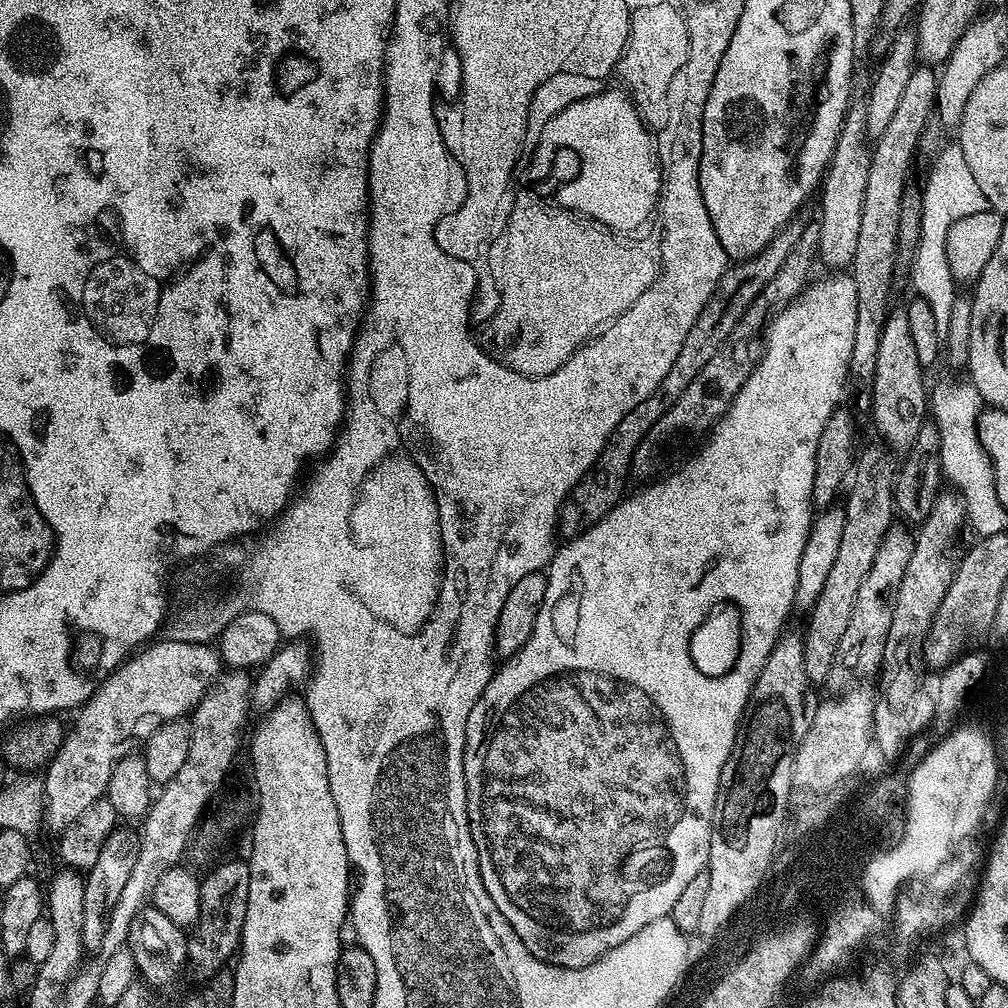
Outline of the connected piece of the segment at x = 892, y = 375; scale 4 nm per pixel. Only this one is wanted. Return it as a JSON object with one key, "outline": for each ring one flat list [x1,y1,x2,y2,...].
{"outline":[[893,311,884,321,884,329,878,338,878,362,874,370,874,378,870,381,870,388,872,388,872,420,876,423,876,432,885,440,883,443,889,449,892,447,897,454,903,454,910,446,914,446,918,426,922,426,922,422,930,412,930,396,926,388,924,392,924,372,925,369,918,362,918,350,914,350,910,322,906,322,906,311]]}

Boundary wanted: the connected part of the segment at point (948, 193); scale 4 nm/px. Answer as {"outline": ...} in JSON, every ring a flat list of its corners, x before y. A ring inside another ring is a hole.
{"outline":[[952,142,937,154,936,161,928,172,928,181,925,182,924,188,922,187,920,205,920,241,911,257,912,288,916,291,913,293,925,300,930,310,934,310,934,322,938,322,938,326,943,330,946,322,950,322,950,310,958,295,958,284,951,276,950,266,947,264,947,231,958,219,989,209,986,194,982,194,978,181,974,179,970,165,966,162,966,154,962,154,959,143]]}

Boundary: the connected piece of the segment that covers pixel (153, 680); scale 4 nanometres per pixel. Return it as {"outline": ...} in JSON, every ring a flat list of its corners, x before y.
{"outline":[[187,638,181,640,160,640,141,647,135,654,114,669,105,678,96,692,75,713,76,721,67,729,58,754,43,769,44,803,46,805,47,827,62,830,74,822,94,802,105,799,106,789,110,782,112,767,123,756,129,755,132,740,147,741,148,735,167,720,178,720,187,717,195,709,202,697,208,693,212,683,222,671,219,652,208,642,193,642]]}

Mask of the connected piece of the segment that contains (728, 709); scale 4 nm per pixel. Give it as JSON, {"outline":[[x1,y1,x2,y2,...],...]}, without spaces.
{"outline":[[828,274,828,275,832,275,832,276,824,276,824,277,822,277,822,278,821,278,821,280,816,280,816,279,813,279,813,280,812,280,812,281,811,281,811,283,809,283,809,285,808,285,808,287,807,287,807,288,805,288,805,289,804,289,804,291,803,291,803,292,801,292,801,293,800,293,800,295,798,295,798,296,796,296,796,297,795,297,795,298,794,298,794,299,792,299,792,302,791,302,791,303,790,303,790,304,788,304,788,305,787,305,787,306,785,306,785,308,781,308,781,309,779,309,779,311,777,311,777,312,776,312,776,313,775,313,775,315,773,315,773,316,772,316,772,317,771,317,771,320,770,320,770,323,769,323,769,324,768,324,768,325,767,325,767,328,766,328,766,336,767,336,767,332,768,332,768,345,766,345,766,346,765,346,765,348,764,348,764,357,762,357,762,358,761,358,761,360,760,360,760,357,759,357,759,359,757,359,757,360,756,360,756,361,755,361,755,364,754,364,754,367,753,367,753,370,752,370,752,373,751,373,751,374,750,374,750,375,748,375,748,377,747,377,747,378,746,378,746,382,745,382,745,383,744,383,744,385,742,385,742,387,740,387,740,389,739,389,739,390,738,390,738,394,737,394,737,395,736,395,736,396,735,396,735,398,734,398,734,399,733,399,733,400,732,400,732,404,731,404,731,405,730,405,730,407,728,407,728,408,727,408,727,410,725,410,725,411,724,411,724,415,723,415,723,416,721,416,721,417,720,417,720,420,719,420,719,421,717,421,717,423,716,423,716,424,715,424,715,425,713,425,713,427,712,427,712,430,711,430,711,433,710,433,710,435,709,435,709,436,708,436,708,437,707,437,707,439,705,439,705,440,704,440,704,441,703,441,703,443,701,443,701,444,700,444,700,445,699,445,699,448,698,448,698,451,697,451,697,452,696,452,696,454,697,454,697,456,698,456,698,458,697,458,697,459,696,459,696,460,691,460,691,462,689,462,689,463,688,463,688,469,683,469,683,470,681,470,681,472,680,472,680,476,672,476,672,477,670,477,670,478,666,478,666,483,664,483,664,484,656,484,656,489,655,489,655,490,649,490,649,492,643,492,643,494,640,494,640,493,639,493,639,492,637,492,637,491,633,491,633,492,632,492,632,493,631,493,631,494,628,494,628,495,625,495,625,497,624,497,624,499,623,499,623,500,621,500,621,501,620,501,620,503,619,503,619,504,616,504,616,505,615,505,615,506,614,506,614,510,610,510,610,514,606,514,606,518,602,518,602,519,601,519,601,520,600,520,600,521,598,521,598,522,597,522,597,523,596,523,596,524,595,524,595,525,594,525,594,526,590,526,590,527,589,527,589,528,588,528,588,529,586,529,586,530,585,530,585,532,582,532,582,533,580,533,580,535,579,535,579,536,573,536,573,537,571,537,571,539,569,539,569,540,568,540,568,541,567,541,567,542,564,542,564,543,568,543,568,544,563,544,563,543,561,543,561,544,560,544,560,545,559,545,559,547,557,547,557,549,556,549,556,554,555,554,555,556,553,556,553,558,552,558,552,562,551,562,551,564,549,564,549,565,548,565,548,567,547,567,547,569,546,569,546,575,547,575,547,578,548,578,548,585,547,585,547,586,546,586,546,598,545,598,545,599,544,599,544,601,543,601,543,602,542,602,542,606,541,606,541,607,540,607,540,613,539,613,539,614,538,614,538,618,537,618,537,619,536,619,536,621,535,621,535,622,534,622,534,634,530,634,530,638,529,638,529,639,528,639,528,641,527,641,527,642,526,642,526,646,522,646,522,650,518,650,518,654,517,654,517,655,516,655,516,656,509,656,509,657,507,657,507,659,505,659,505,660,504,660,504,661,503,661,503,663,501,663,501,664,504,664,504,665,502,665,502,666,501,666,501,668,500,668,500,665,499,665,499,667,497,667,497,668,496,668,496,669,495,669,495,671,493,671,493,674,492,674,492,677,491,677,491,678,490,678,490,682,489,682,489,683,488,683,488,685,487,685,487,686,486,686,486,690,485,690,485,691,484,691,484,693,483,693,483,694,482,694,482,695,481,695,481,696,480,696,480,697,479,697,479,698,478,698,478,702,474,702,474,710,470,710,470,718,469,718,469,719,468,719,468,721,467,721,467,722,466,722,466,742,465,742,465,743,464,743,464,777,465,777,465,778,466,778,466,798,467,798,467,799,468,799,468,825,469,825,469,826,470,826,470,830,471,830,471,831,472,831,472,841,473,841,473,842,474,842,474,846,475,846,475,847,476,847,476,849,477,849,477,850,478,850,478,858,479,858,479,859,480,859,480,873,481,873,481,874,482,874,482,882,483,882,483,883,484,883,484,885,485,885,485,886,486,886,486,894,490,894,490,898,491,898,491,899,492,899,492,901,493,901,493,902,494,902,494,906,498,906,498,910,499,910,499,911,500,911,500,913,501,913,501,914,502,914,502,918,506,918,506,922,510,922,510,926,511,926,511,927,512,927,512,928,513,928,513,929,514,929,514,930,515,930,515,932,516,932,516,933,517,933,517,934,518,934,518,938,522,938,522,942,523,942,523,943,524,943,524,945,525,945,525,946,526,946,526,950,530,950,530,954,534,954,534,955,535,955,535,956,537,956,537,957,538,957,538,958,539,958,539,960,541,960,541,961,542,961,542,962,546,962,546,963,547,963,547,964,553,964,553,965,554,965,554,966,562,966,562,967,563,967,563,968,585,968,585,967,586,967,586,966,590,966,590,962,594,962,594,961,595,961,595,960,597,960,597,958,598,958,598,957,600,957,600,956,605,956,605,954,606,954,606,953,608,953,608,952,609,952,609,951,610,951,610,950,614,950,614,946,622,946,622,942,626,942,626,938,634,938,634,934,638,934,638,930,642,930,642,926,646,926,646,925,647,925,647,924,649,924,649,923,650,923,650,922,654,922,654,921,655,921,655,920,663,920,663,919,665,919,665,917,667,917,667,916,668,916,668,915,669,915,669,913,671,913,671,911,672,911,672,907,673,907,673,906,674,906,674,902,678,902,678,894,682,894,682,890,684,890,684,889,685,889,685,887,686,887,686,886,687,886,687,885,689,885,689,883,690,883,690,882,691,882,691,881,693,881,693,880,694,880,694,879,698,879,698,878,700,878,700,877,701,877,701,876,702,876,702,873,703,873,703,872,704,872,704,871,705,871,705,869,707,869,707,866,708,866,708,855,709,855,709,854,710,854,710,842,672,842,672,836,666,836,666,810,660,810,660,804,672,804,672,796,680,796,680,788,688,788,688,780,696,780,696,772,688,772,688,764,696,764,696,756,712,756,712,748,732,748,732,747,730,747,730,745,729,745,729,744,728,744,728,732,736,732,736,730,737,730,737,728,739,728,739,727,740,727,740,719,742,719,742,718,743,718,743,717,744,717,744,708,745,708,745,706,746,706,746,705,747,705,747,704,748,704,748,699,749,699,749,698,750,698,750,694,751,694,751,693,752,693,752,687,753,687,753,686,754,686,754,682,755,682,755,681,756,681,756,679,757,679,757,678,758,678,758,674,762,674,762,670,763,670,763,669,764,669,764,667,765,667,765,666,766,666,766,658,770,658,770,654,771,654,771,653,772,653,772,651,773,651,773,650,774,650,774,646,775,646,775,645,776,645,776,642,777,642,777,640,779,640,779,639,781,639,781,636,782,636,782,633,783,633,783,632,784,632,784,631,785,631,785,629,784,629,784,630,783,630,783,628,784,628,784,623,786,623,786,622,787,622,787,620,788,620,788,615,790,615,790,614,791,614,791,615,793,615,793,612,794,612,794,609,793,609,793,607,792,607,792,603,793,603,793,602,794,602,794,590,795,590,795,589,796,589,796,587,797,587,797,586,798,586,798,562,799,562,799,561,800,561,800,559,801,559,801,558,802,558,802,550,803,550,803,549,804,549,804,547,805,547,805,546,806,546,806,538,807,538,807,537,808,537,808,532,809,532,809,531,810,531,810,530,811,530,811,528,812,528,812,521,813,521,813,519,814,519,814,505,813,505,813,502,812,502,812,487,813,487,813,486,814,486,814,458,815,458,815,457,816,457,816,451,817,451,817,450,818,450,818,438,822,438,822,430,823,430,823,429,824,429,824,427,825,427,825,426,826,426,826,422,827,422,827,421,828,421,828,419,829,419,829,418,830,418,830,414,831,414,831,413,832,413,832,412,834,412,834,411,836,411,836,409,837,409,837,408,839,408,839,407,841,407,841,404,842,404,842,400,840,400,840,395,842,395,842,394,843,394,843,392,844,392,844,379,846,379,846,378,847,378,847,379,849,379,849,376,850,376,850,369,849,369,849,367,848,367,848,363,849,363,849,362,850,362,850,354,851,354,851,353,852,353,852,351,853,351,853,350,854,350,854,318,858,318,858,298,857,298,857,297,856,297,856,296,855,296,855,295,854,295,854,282,853,282,853,281,852,281,852,278,851,278,851,275,848,275,848,274]]}

